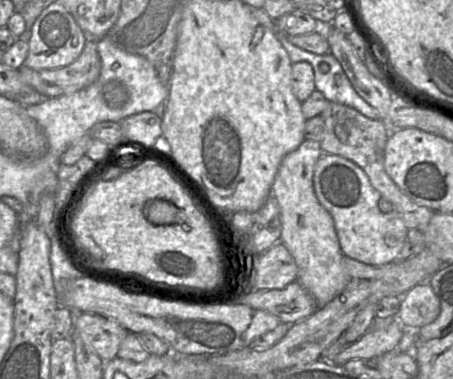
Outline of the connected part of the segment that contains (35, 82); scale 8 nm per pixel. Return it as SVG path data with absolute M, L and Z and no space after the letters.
M88 38L81 55L64 67L36 70L23 65L19 68L22 81L44 98L71 94L88 87L98 79L101 71L97 41Z

